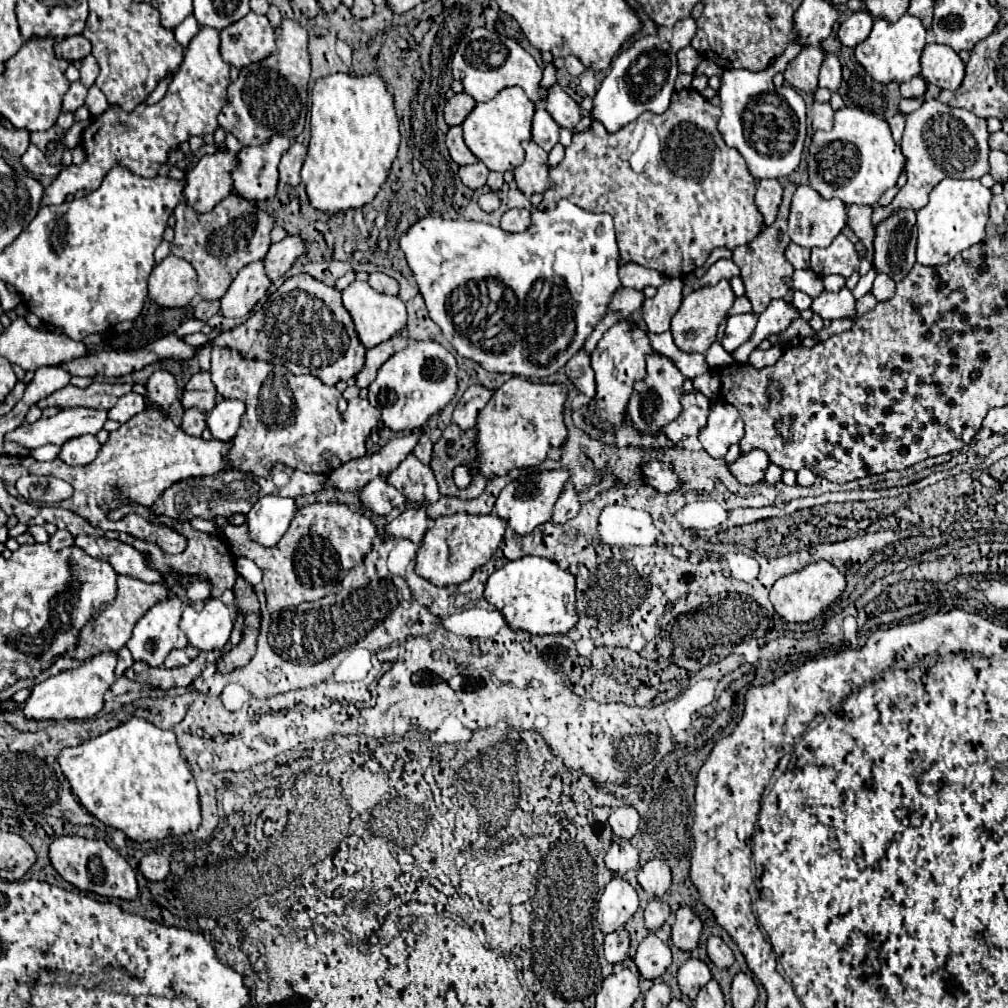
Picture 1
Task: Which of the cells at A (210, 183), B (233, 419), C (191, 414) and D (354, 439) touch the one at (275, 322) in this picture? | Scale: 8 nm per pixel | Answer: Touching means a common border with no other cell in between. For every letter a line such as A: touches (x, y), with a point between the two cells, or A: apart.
A: apart
B: apart
C: apart
D: touches (275, 363)

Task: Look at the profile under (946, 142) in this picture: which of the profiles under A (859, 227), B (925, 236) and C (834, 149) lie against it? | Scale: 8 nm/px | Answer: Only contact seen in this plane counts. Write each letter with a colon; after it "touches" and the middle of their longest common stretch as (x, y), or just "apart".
A: touches (871, 217)
B: touches (943, 180)
C: touches (904, 155)

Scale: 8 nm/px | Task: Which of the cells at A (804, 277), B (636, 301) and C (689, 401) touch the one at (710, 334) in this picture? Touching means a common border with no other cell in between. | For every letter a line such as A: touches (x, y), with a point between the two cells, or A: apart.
A: apart
B: apart
C: apart

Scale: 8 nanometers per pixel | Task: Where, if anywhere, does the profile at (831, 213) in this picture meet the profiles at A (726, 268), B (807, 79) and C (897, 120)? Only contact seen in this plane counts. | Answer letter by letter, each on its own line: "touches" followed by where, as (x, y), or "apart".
A: apart
B: apart
C: apart

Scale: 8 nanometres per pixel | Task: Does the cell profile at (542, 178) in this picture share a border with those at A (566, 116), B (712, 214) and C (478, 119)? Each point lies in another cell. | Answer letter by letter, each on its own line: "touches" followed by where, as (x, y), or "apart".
A: apart
B: touches (552, 180)
C: touches (524, 153)

